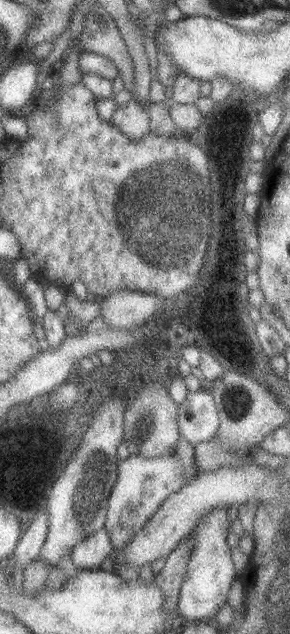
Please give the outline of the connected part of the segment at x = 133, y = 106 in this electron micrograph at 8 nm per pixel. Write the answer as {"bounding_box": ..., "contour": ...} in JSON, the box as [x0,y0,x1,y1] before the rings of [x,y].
{"bounding_box":[109,101,148,140],"contour":[[[129,101],[116,105],[109,122],[129,140],[141,140],[148,133],[148,115],[146,108],[139,101]]]}

